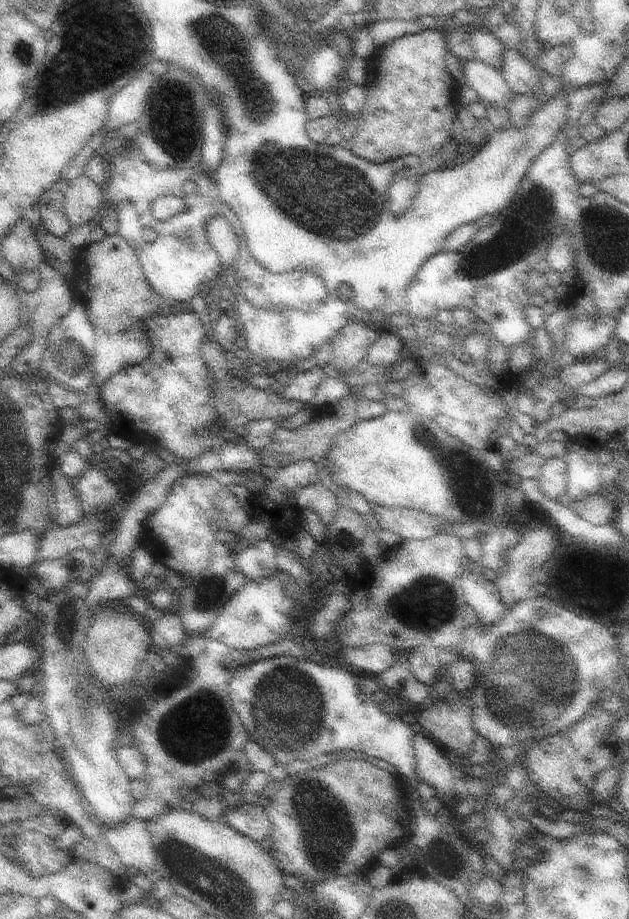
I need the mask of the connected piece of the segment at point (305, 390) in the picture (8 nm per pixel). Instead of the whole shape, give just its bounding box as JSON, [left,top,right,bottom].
[283,366,327,404]

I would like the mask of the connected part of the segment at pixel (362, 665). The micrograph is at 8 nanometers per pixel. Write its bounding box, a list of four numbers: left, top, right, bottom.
[341,644,409,676]

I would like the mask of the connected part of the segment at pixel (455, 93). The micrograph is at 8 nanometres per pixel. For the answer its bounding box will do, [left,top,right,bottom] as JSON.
[341,28,461,176]

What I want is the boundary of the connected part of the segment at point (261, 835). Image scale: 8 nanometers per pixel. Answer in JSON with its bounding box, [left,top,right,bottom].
[219,804,273,844]

